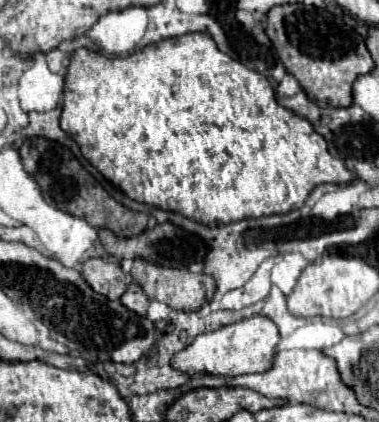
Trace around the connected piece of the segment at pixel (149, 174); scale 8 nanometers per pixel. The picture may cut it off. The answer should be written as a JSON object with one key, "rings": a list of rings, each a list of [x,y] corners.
{"rings":[[[186,33],[182,37],[174,39],[162,39],[154,45],[146,45],[144,49],[134,51],[126,57],[104,57],[100,53],[92,53],[88,49],[74,51],[70,59],[70,67],[66,73],[66,85],[64,85],[64,107],[62,107],[62,129],[80,145],[80,151],[84,159],[92,163],[108,181],[112,181],[116,187],[120,187],[130,199],[138,203],[152,205],[162,211],[174,211],[182,213],[184,217],[202,223],[206,227],[216,227],[220,223],[232,223],[240,219],[254,219],[264,215],[284,215],[294,209],[300,209],[310,195],[310,191],[320,183],[352,183],[356,177],[346,169],[346,165],[332,157],[326,149],[326,141],[322,135],[318,135],[312,125],[298,117],[296,113],[288,111],[286,107],[280,107],[276,101],[276,95],[268,83],[268,79],[246,65],[230,59],[224,55],[216,45],[212,37],[206,37],[204,33]]]}

